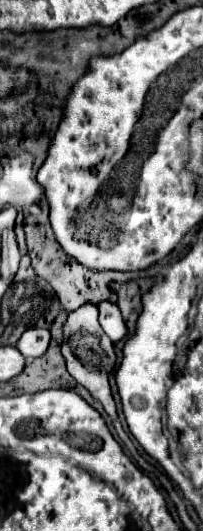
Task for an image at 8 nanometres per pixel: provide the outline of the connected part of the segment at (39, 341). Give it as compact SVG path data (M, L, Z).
M29 328L21 334L21 338L17 340L17 350L25 356L25 358L37 358L41 354L45 354L47 346L49 346L51 334L49 330L39 330L39 328Z

